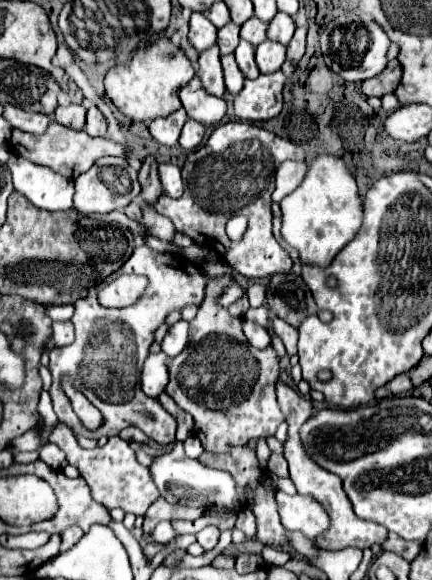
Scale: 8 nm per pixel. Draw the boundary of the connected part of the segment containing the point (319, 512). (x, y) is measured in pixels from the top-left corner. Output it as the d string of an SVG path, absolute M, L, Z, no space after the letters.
M277 491L277 505L283 527L289 531L301 531L311 541L315 541L331 525L325 509L319 503L315 503L315 499L311 497L303 497L303 495L291 497Z

